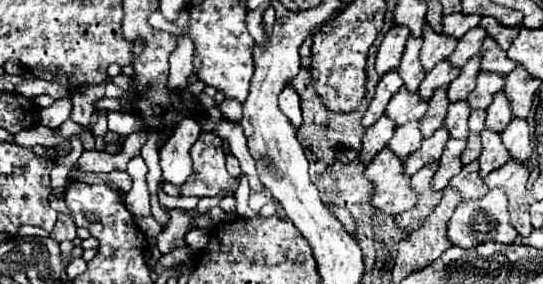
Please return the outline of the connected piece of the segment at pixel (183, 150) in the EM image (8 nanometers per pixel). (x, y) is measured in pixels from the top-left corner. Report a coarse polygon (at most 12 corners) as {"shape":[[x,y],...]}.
{"shape":[[192,119],[176,125],[160,149],[162,179],[180,187],[192,173],[200,135]]}

